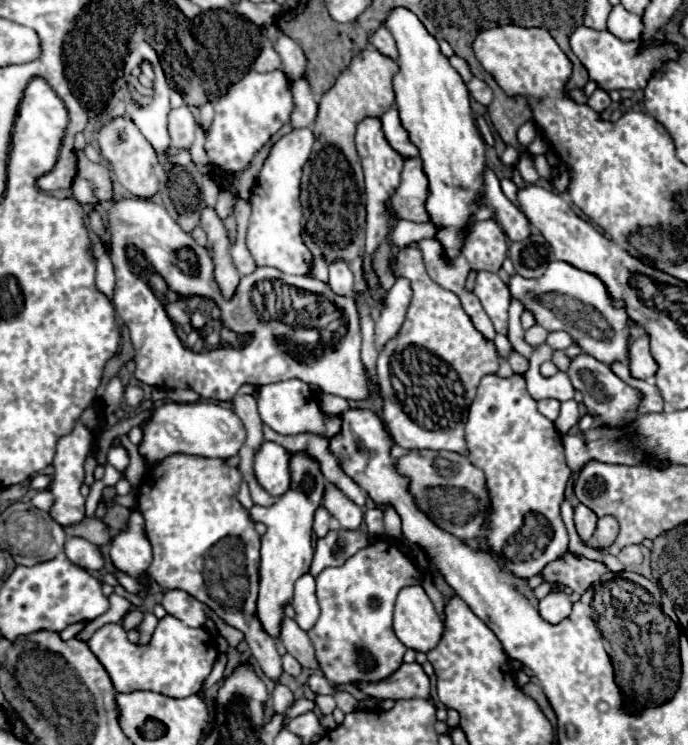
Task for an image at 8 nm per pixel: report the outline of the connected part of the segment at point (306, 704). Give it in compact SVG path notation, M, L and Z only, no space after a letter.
M301 698L301 700L297 700L297 702L295 702L295 704L293 704L285 714L291 716L291 718L295 718L295 716L299 716L301 712L307 712L307 710L313 710L313 702Z

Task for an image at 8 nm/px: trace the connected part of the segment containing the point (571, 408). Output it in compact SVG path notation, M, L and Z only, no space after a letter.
M567 400L561 404L561 412L557 416L557 420L553 422L557 432L563 436L569 432L569 428L573 428L579 422L579 404L575 400Z

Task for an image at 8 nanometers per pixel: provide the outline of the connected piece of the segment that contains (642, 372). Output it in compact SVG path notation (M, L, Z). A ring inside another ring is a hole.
M641 336L637 338L631 346L629 346L629 352L627 352L627 366L629 366L629 372L633 378L639 378L639 380L647 380L647 378L653 378L655 376L655 370L657 370L657 364L649 352L649 338L647 336Z

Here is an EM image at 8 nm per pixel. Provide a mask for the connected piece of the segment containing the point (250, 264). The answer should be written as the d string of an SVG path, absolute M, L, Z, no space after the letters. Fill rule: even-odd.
M241 224L241 230L239 230L239 234L237 234L237 240L235 240L235 244L233 244L233 252L231 252L231 254L233 254L233 262L235 262L235 266L237 266L237 270L239 270L241 276L251 274L251 272L257 268L253 256L251 256L249 250L247 250L247 244L245 244L243 224Z

